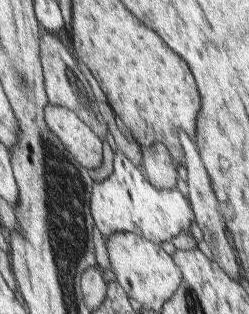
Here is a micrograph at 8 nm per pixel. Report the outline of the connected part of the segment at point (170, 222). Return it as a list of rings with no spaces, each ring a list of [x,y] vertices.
[[[118,150],[114,153],[112,174],[94,185],[92,217],[105,241],[118,232],[134,232],[157,244],[171,241],[181,231],[190,234],[191,223],[197,221],[188,198],[176,189],[154,187],[141,167],[137,167],[125,153]]]

